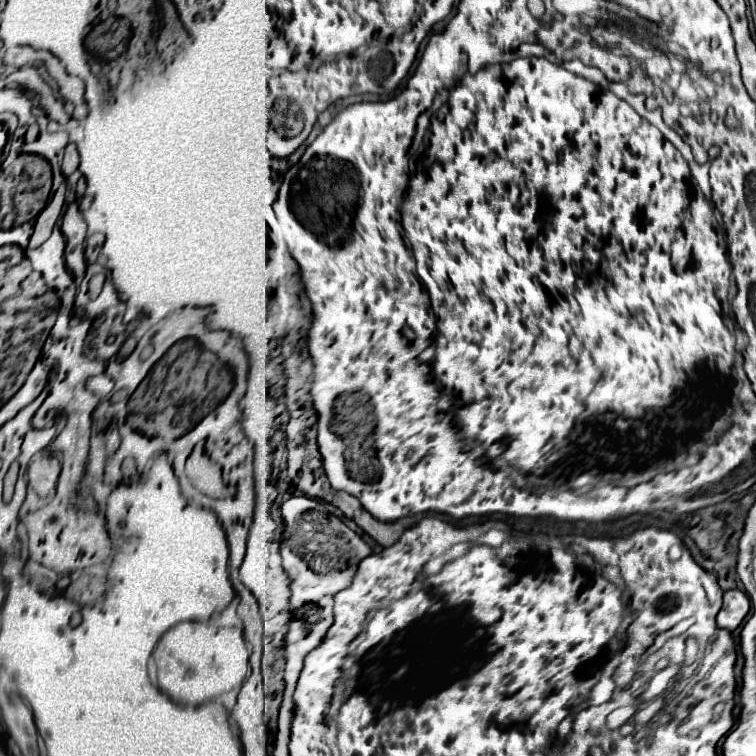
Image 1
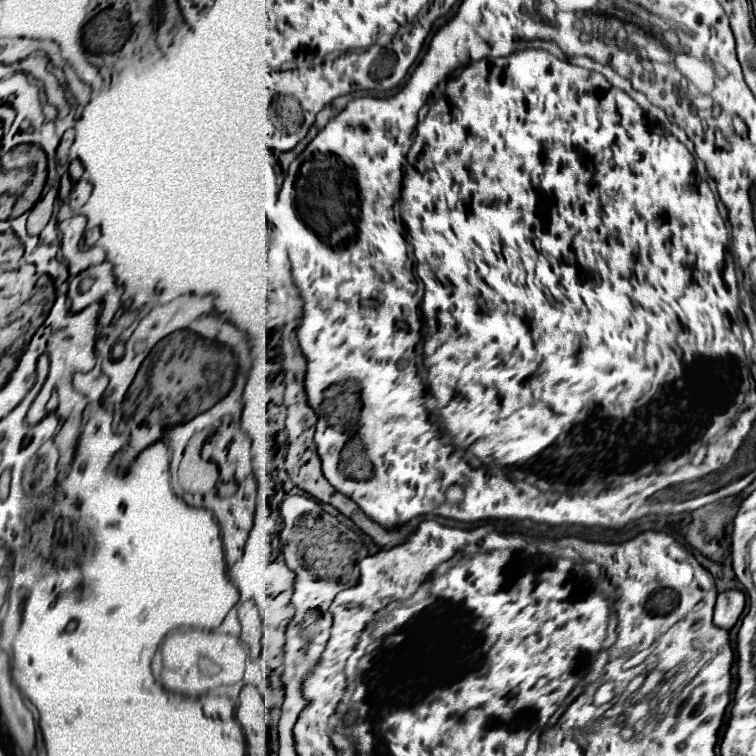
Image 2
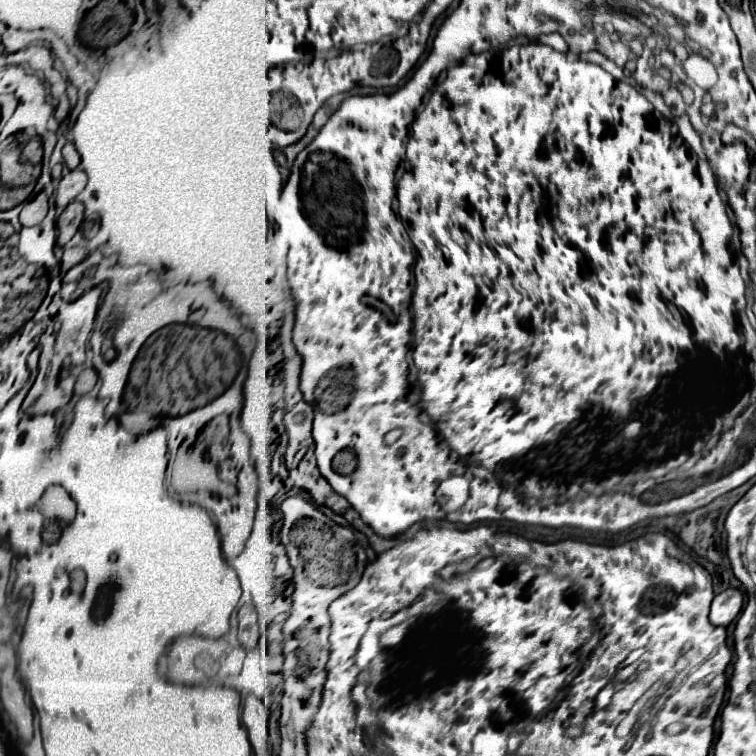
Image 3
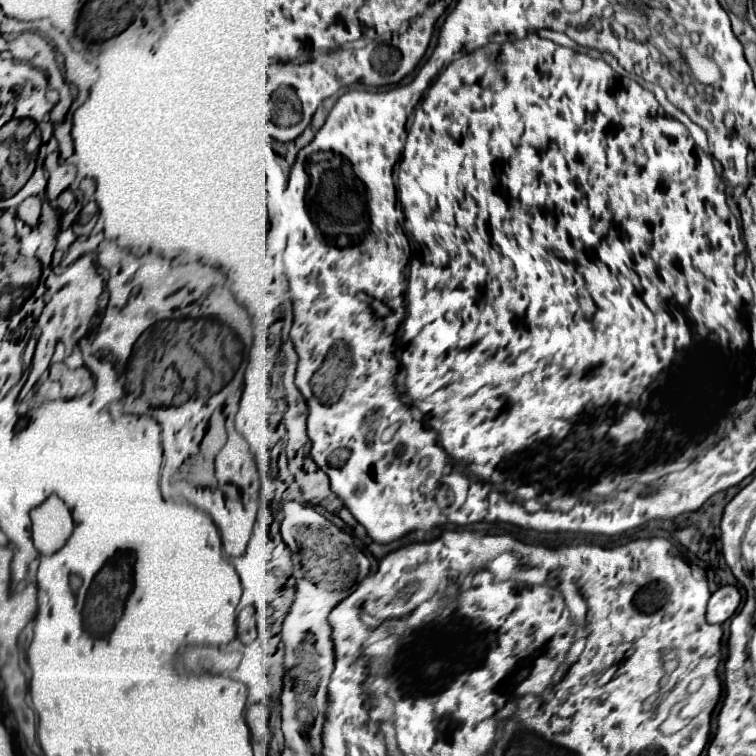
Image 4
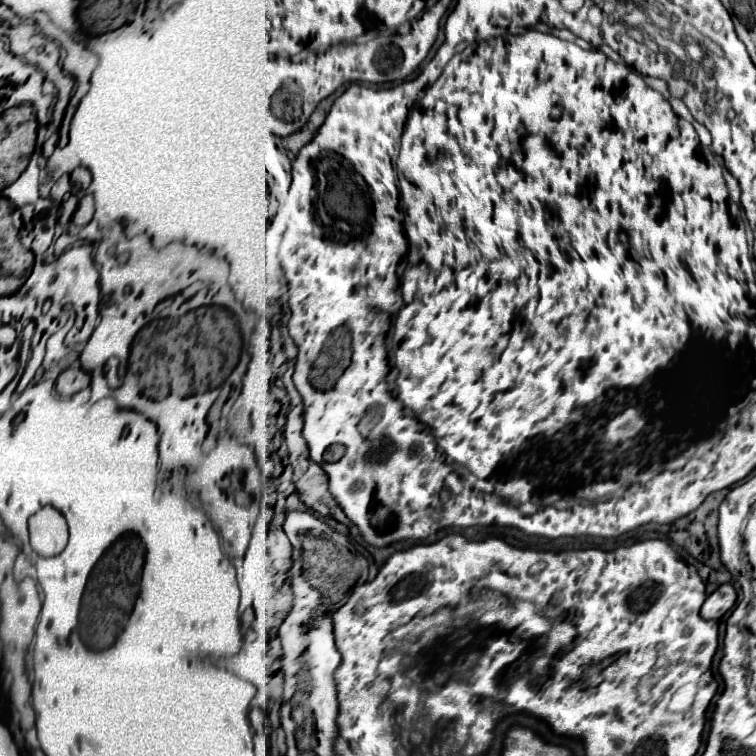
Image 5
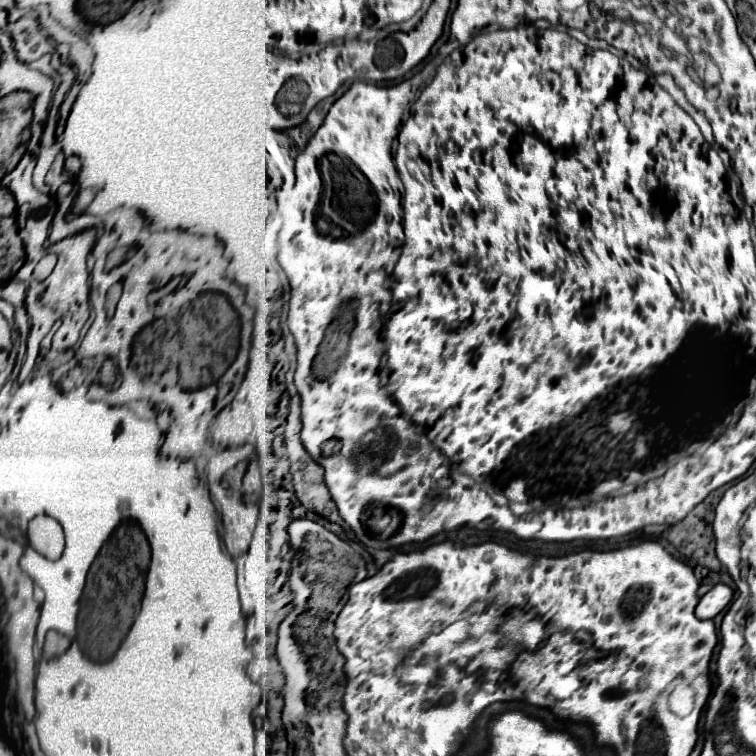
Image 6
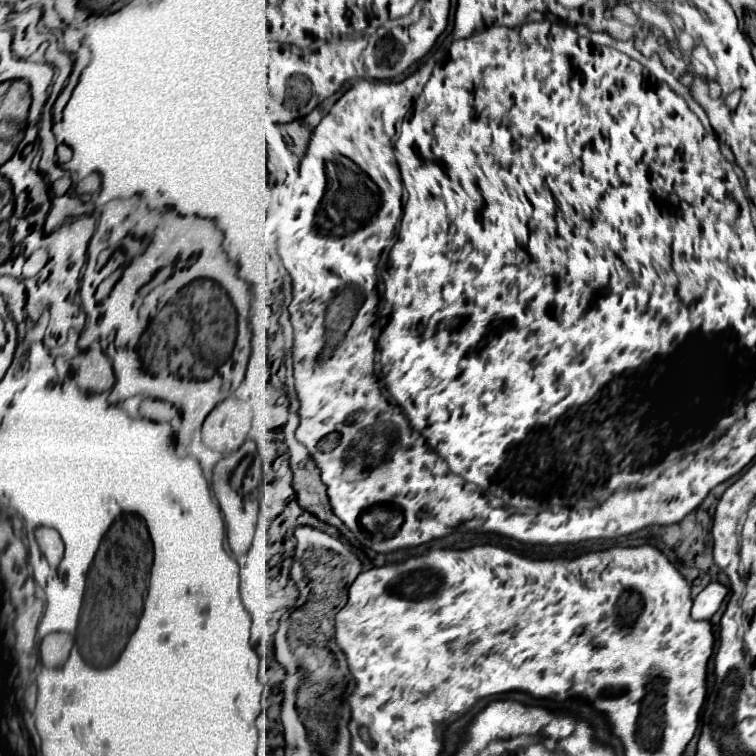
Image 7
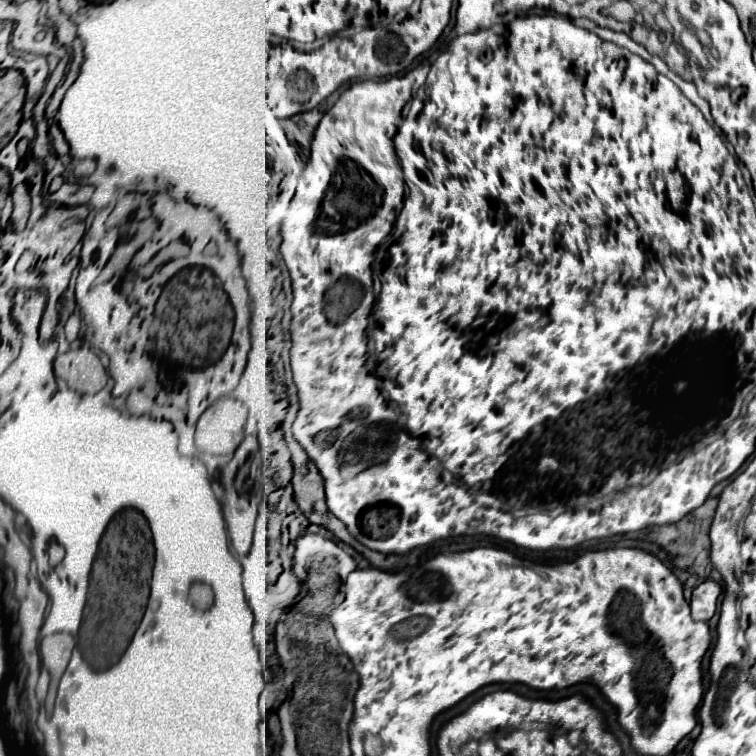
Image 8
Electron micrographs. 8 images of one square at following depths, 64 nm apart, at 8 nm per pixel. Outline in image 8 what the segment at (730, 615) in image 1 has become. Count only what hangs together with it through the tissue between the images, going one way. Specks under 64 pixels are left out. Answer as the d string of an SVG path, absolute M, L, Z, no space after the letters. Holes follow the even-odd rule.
M706 580L702 582L690 600L690 608L692 608L692 618L694 620L704 620L708 622L714 612L716 612L716 602L722 596L722 586L714 580Z

